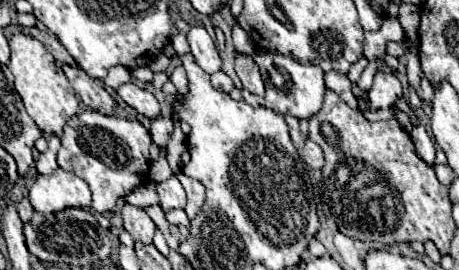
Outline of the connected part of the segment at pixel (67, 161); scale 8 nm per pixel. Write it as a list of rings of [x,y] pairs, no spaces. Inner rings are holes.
[[[86,109],[66,123],[62,147],[58,151],[58,165],[82,177],[92,191],[92,209],[96,213],[106,213],[116,207],[118,199],[132,193],[148,175],[150,143],[150,133],[142,123]]]

